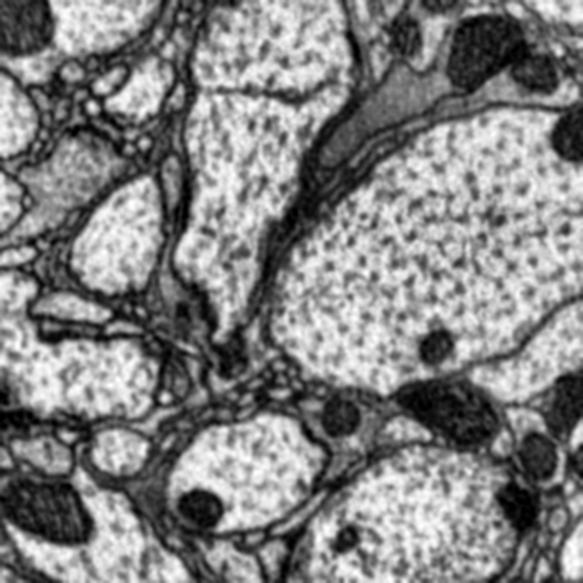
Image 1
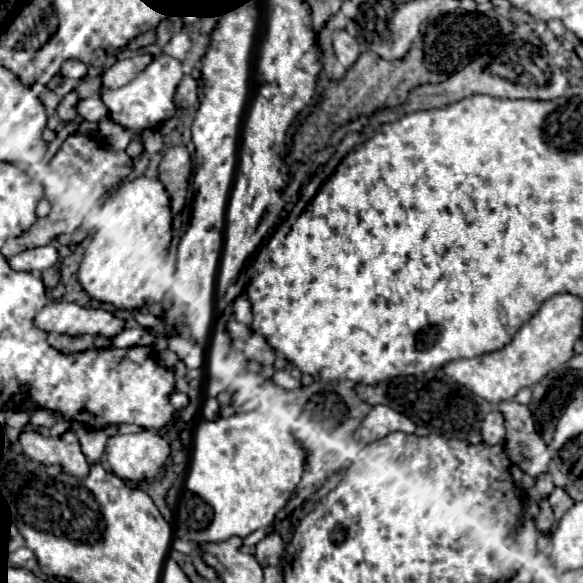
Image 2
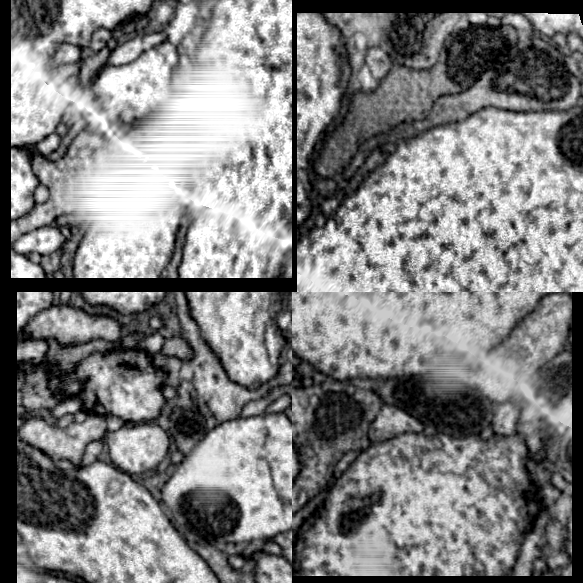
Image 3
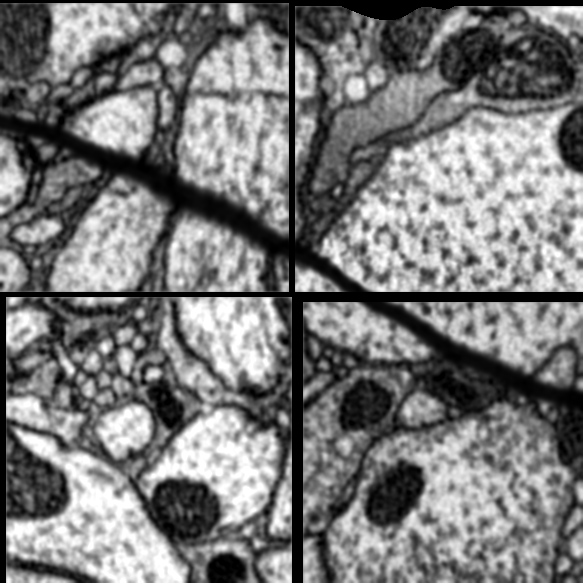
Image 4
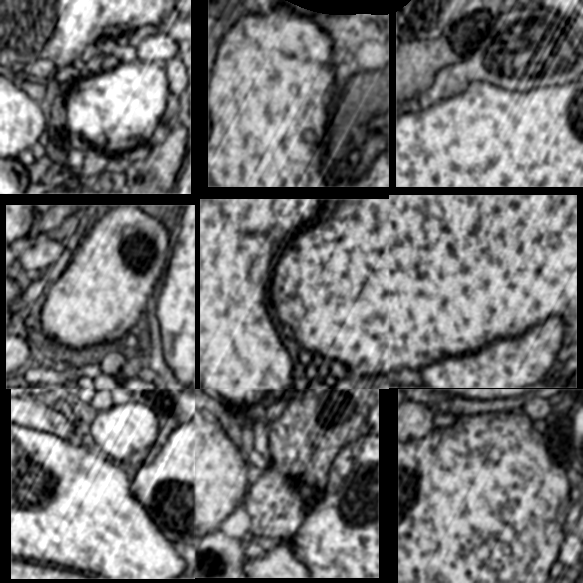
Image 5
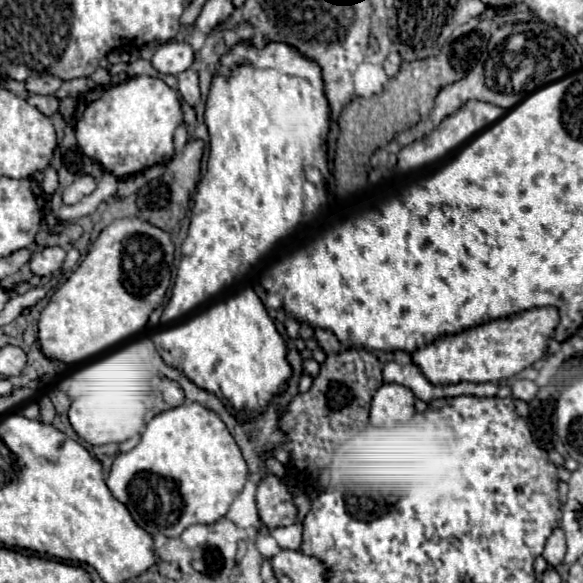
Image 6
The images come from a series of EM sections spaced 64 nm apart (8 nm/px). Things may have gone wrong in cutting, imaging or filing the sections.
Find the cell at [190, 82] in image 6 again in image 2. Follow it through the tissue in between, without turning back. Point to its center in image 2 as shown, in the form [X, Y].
[187, 93]

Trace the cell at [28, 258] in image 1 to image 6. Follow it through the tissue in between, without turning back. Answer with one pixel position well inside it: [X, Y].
[51, 259]

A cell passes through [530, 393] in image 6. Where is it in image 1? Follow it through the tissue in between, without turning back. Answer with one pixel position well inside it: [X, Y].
[501, 449]

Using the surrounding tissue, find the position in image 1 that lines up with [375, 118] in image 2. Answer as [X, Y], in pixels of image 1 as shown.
[402, 125]

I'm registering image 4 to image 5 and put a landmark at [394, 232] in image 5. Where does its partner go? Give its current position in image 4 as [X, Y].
[398, 253]

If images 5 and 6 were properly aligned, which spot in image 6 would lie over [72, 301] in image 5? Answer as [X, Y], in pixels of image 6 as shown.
[76, 309]

